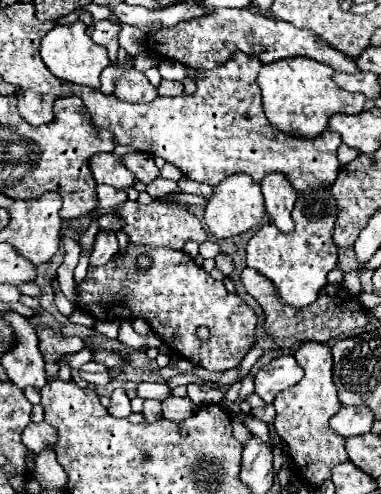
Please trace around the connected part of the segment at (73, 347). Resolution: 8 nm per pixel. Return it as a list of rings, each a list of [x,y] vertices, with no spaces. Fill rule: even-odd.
[[[48,325],[36,327],[36,335],[40,341],[38,349],[46,361],[48,379],[54,379],[58,375],[58,363],[62,357],[66,357],[68,353],[78,353],[80,349],[84,349],[84,343],[80,337],[66,337]]]

